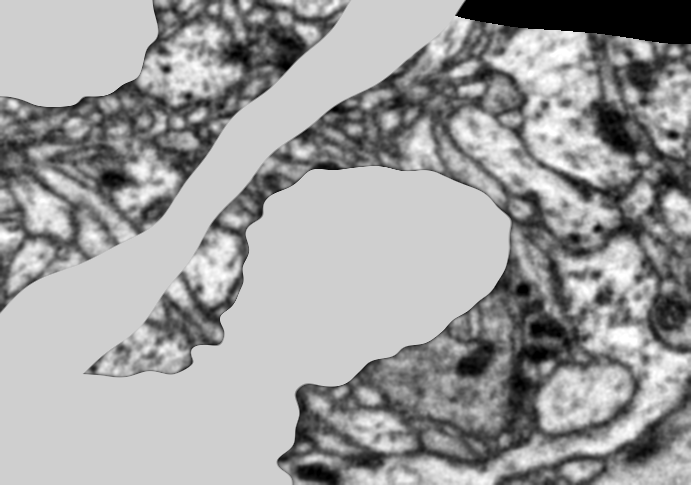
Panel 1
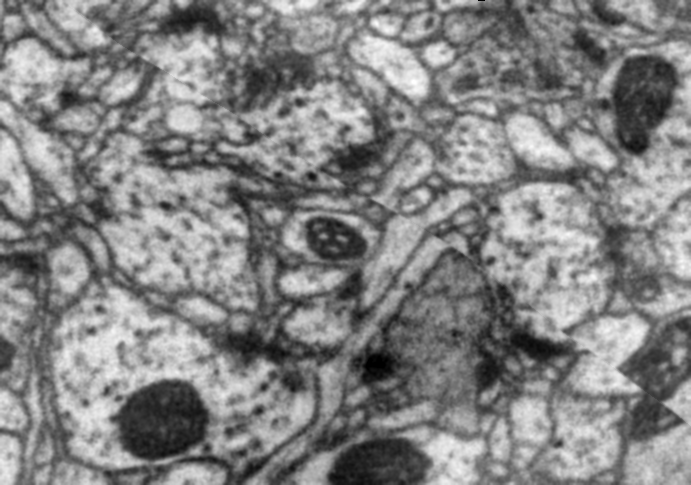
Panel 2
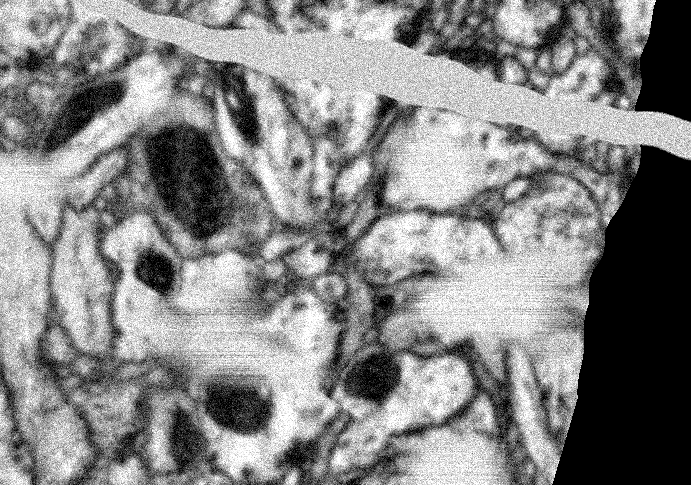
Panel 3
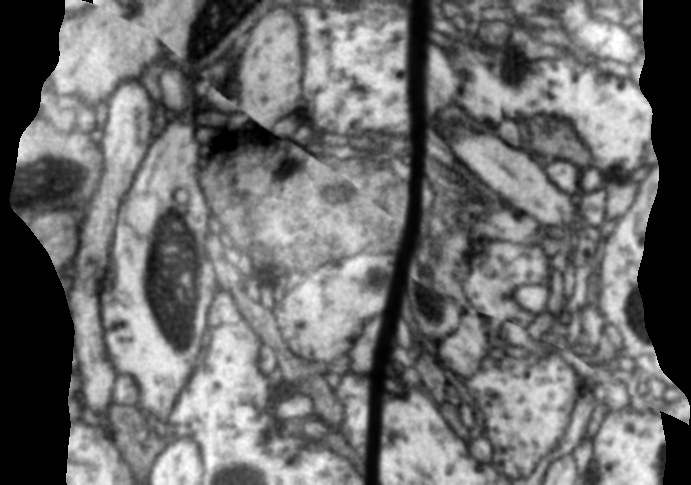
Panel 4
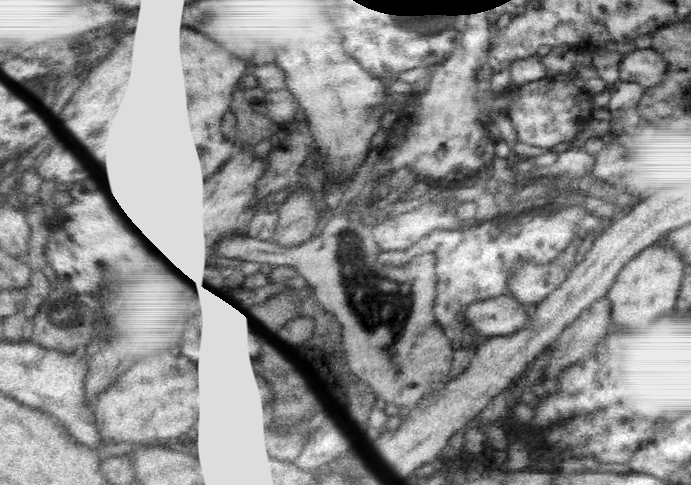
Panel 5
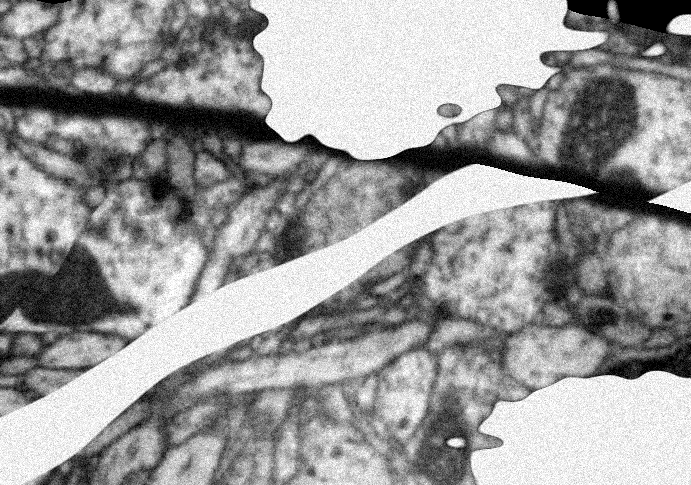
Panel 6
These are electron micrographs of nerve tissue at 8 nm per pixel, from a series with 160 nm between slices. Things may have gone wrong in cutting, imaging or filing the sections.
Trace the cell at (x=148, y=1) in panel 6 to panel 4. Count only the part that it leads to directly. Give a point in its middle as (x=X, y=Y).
(x=528, y=400)

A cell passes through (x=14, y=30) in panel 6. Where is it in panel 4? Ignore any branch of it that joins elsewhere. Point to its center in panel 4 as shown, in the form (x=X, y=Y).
(x=558, y=479)

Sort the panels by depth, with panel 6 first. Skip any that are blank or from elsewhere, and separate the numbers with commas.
6, 2, 4, 1, 5, 3

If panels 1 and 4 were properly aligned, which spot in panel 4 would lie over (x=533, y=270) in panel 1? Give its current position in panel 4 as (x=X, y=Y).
(x=397, y=129)

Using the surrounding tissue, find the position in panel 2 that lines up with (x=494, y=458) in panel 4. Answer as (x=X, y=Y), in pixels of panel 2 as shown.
(x=154, y=142)

